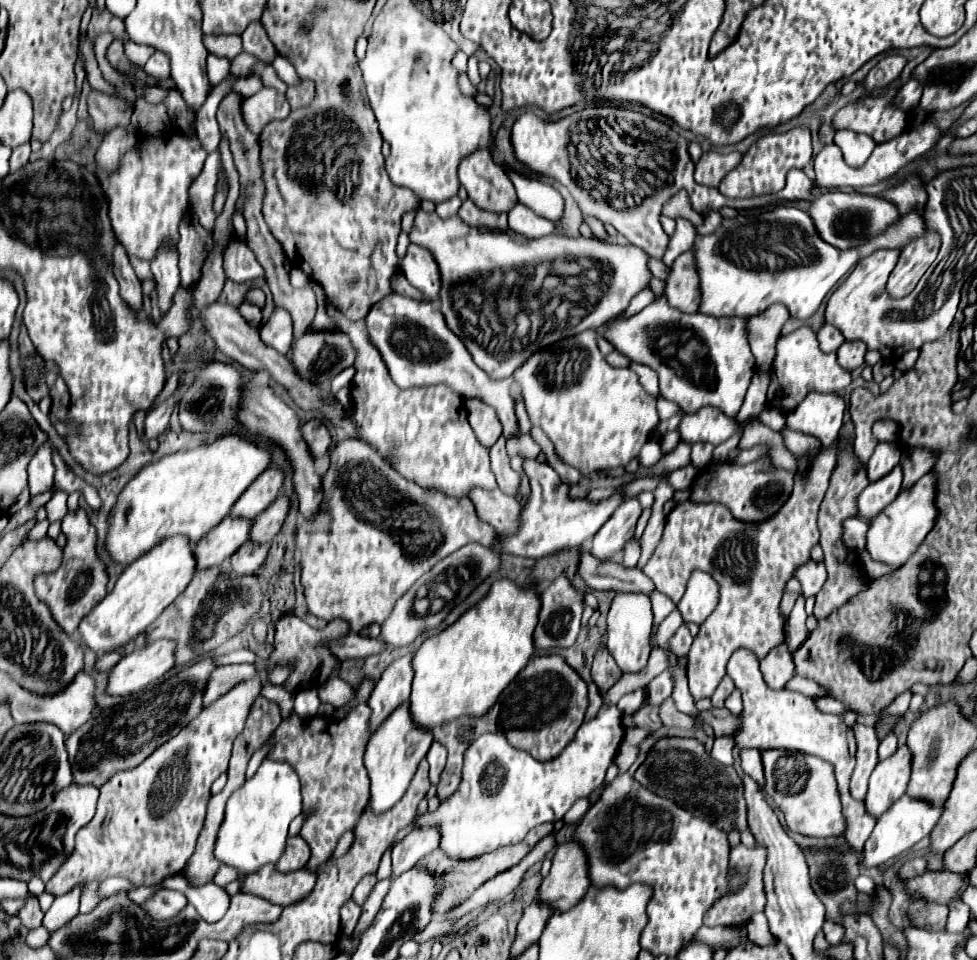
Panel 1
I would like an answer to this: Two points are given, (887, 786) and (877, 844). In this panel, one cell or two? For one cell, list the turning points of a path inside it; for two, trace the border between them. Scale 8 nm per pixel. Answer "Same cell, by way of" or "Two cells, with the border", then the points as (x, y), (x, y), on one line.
Two cells, with the border (877, 819), (879, 819), (883, 814), (885, 814), (885, 812), (887, 812), (887, 810), (897, 800), (899, 800), (901, 796), (904, 796), (906, 793)

